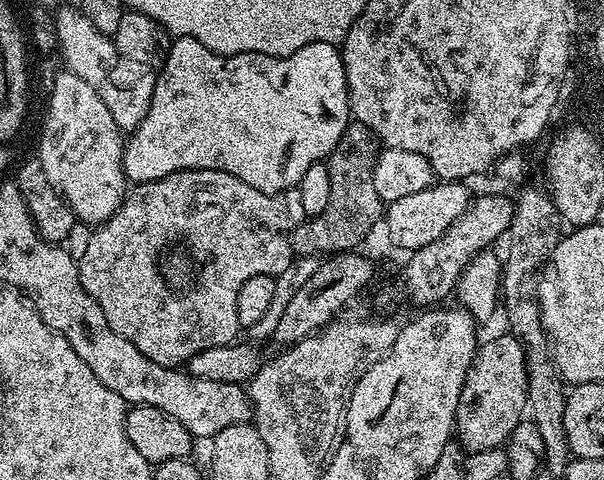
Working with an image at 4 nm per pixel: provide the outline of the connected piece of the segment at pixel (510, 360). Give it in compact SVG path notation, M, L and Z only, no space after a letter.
M504 333L476 346L455 414L455 435L464 450L485 452L506 444L516 425L525 419L527 378L527 352L514 335Z

